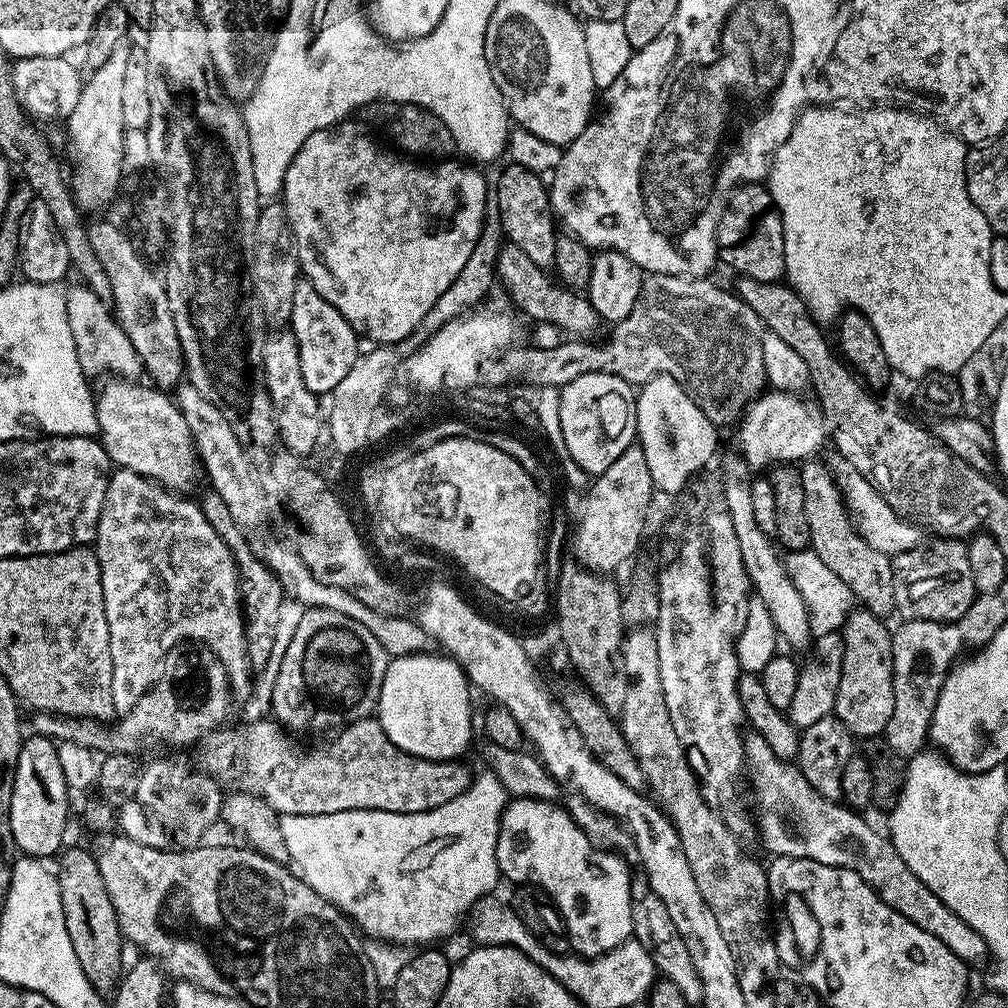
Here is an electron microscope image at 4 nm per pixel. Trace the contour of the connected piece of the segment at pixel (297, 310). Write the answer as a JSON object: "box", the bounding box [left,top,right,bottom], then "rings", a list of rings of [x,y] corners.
{"box":[290,278,358,394],"rings":[[[301,278],[294,290],[290,330],[298,342],[298,356],[302,362],[302,378],[306,386],[317,394],[331,394],[335,386],[346,378],[358,355],[357,332],[350,322],[314,290],[309,280]]]}

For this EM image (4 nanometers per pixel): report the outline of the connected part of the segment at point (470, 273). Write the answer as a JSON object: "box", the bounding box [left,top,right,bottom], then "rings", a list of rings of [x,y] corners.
{"box":[419,173,505,337],"rings":[[[489,173],[486,178],[487,186],[487,206],[484,211],[484,224],[480,231],[478,242],[475,243],[474,251],[470,254],[470,259],[466,262],[466,266],[462,268],[462,273],[458,274],[458,278],[450,285],[438,298],[438,302],[434,304],[430,311],[427,312],[426,318],[419,326],[419,333],[423,337],[430,337],[444,325],[450,321],[456,320],[457,317],[463,316],[465,312],[471,311],[491,293],[492,284],[496,282],[496,264],[497,258],[500,256],[500,249],[504,245],[505,230],[504,224],[501,222],[501,207],[498,206],[498,192],[496,190],[499,184],[499,175]]]}

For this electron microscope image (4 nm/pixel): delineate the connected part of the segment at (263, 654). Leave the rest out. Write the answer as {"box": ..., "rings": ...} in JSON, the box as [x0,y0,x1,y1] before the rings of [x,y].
{"box":[200,490,286,672],"rings":[[[215,490],[208,492],[203,499],[201,498],[200,505],[210,526],[213,526],[219,536],[231,547],[236,565],[239,566],[240,592],[246,621],[248,663],[253,671],[259,672],[266,666],[272,653],[280,619],[280,606],[286,599],[286,593],[279,578],[263,560],[253,553],[247,537],[241,531],[233,514],[230,513],[230,508],[226,506],[222,496]]]}

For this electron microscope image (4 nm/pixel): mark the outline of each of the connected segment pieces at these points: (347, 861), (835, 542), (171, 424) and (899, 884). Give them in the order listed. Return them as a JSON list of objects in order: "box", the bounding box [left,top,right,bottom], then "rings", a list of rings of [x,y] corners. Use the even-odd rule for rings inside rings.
[{"box":[280,774,510,946],"rings":[[[493,774],[486,776],[477,775],[473,779],[472,785],[453,801],[438,805],[423,813],[420,828],[424,833],[420,836],[420,845],[416,848],[416,820],[415,812],[387,812],[382,809],[346,809],[338,813],[318,814],[317,816],[280,816],[280,826],[282,837],[285,838],[286,846],[289,847],[290,861],[298,869],[302,879],[310,885],[322,898],[330,900],[336,908],[340,909],[353,925],[361,933],[369,932],[372,938],[380,942],[391,942],[397,946],[409,946],[408,944],[420,944],[416,946],[428,946],[431,940],[440,940],[443,936],[448,936],[460,924],[460,919],[467,917],[472,908],[479,900],[485,899],[496,888],[496,883],[501,883],[500,867],[496,857],[496,843],[500,833],[500,815],[508,807],[510,795],[503,788],[502,782]]]},{"box":[799,458,896,618],"rings":[[[809,458],[799,465],[802,478],[802,494],[806,497],[806,522],[810,522],[810,548],[822,558],[826,566],[834,570],[853,592],[855,599],[875,616],[888,618],[896,612],[894,602],[894,578],[889,556],[874,550],[860,533],[844,504],[844,496],[832,476],[827,463],[820,458]]]},{"box":[95,378,202,494],"rings":[[[110,378],[104,389],[95,397],[96,417],[100,427],[98,439],[104,445],[109,461],[116,468],[134,470],[139,476],[147,476],[149,480],[155,480],[162,488],[169,489],[177,494],[187,493],[188,484],[196,480],[196,475],[201,475],[202,464],[198,459],[196,439],[192,436],[190,426],[186,422],[184,413],[180,411],[180,405],[172,400],[167,391],[155,386],[143,388],[140,382],[131,379]]]},{"box":[744,735,989,966],"rings":[[[745,735],[744,758],[746,776],[752,779],[752,792],[756,795],[754,808],[758,813],[758,832],[760,828],[760,836],[773,857],[789,856],[795,860],[813,860],[835,868],[849,868],[878,893],[886,906],[902,914],[902,918],[910,918],[914,926],[922,926],[926,934],[934,934],[938,942],[946,942],[946,946],[950,946],[965,964],[975,966],[983,956],[989,955],[984,939],[970,930],[962,918],[958,918],[921,882],[918,874],[902,862],[902,854],[898,854],[891,839],[883,831],[875,832],[859,811],[822,798],[822,794],[806,782],[799,767],[774,754],[762,736]]]}]

